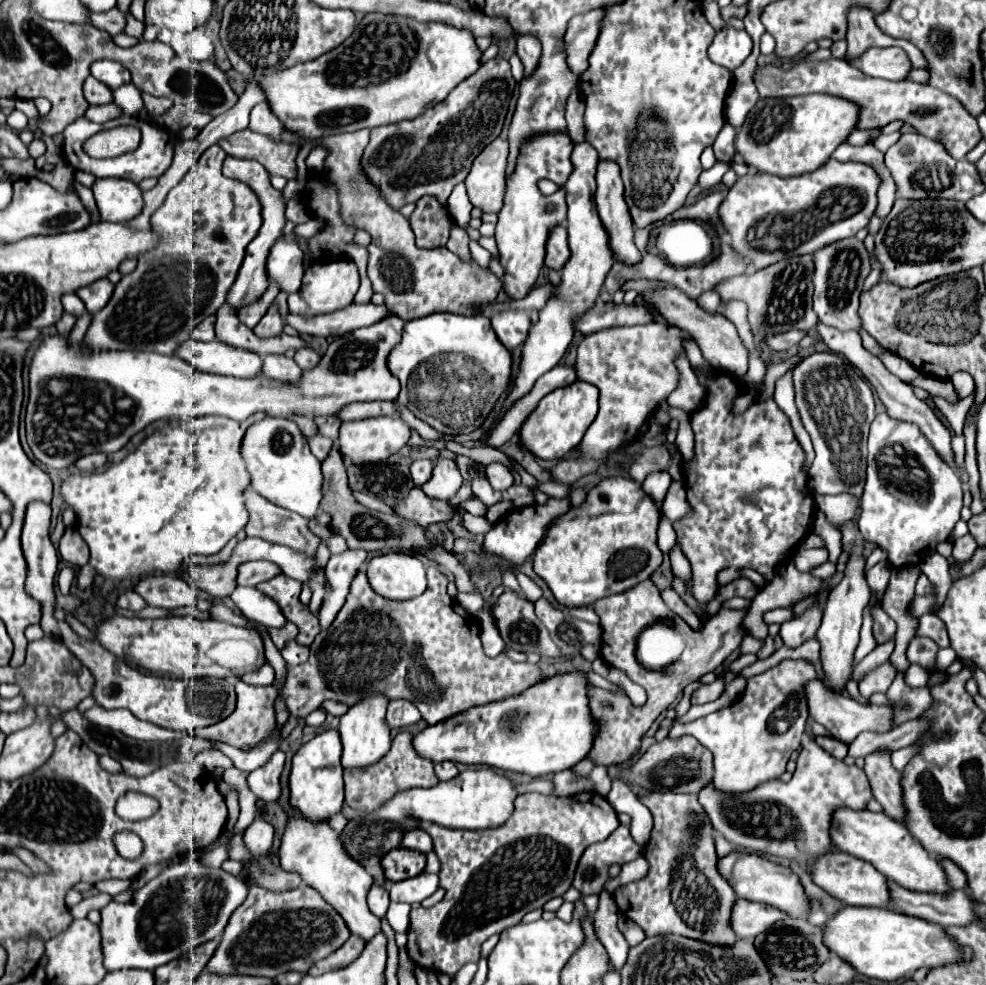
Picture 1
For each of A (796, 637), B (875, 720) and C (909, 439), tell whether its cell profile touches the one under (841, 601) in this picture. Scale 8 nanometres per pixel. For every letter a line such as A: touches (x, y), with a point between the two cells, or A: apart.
A: touches (820, 623)
B: touches (829, 689)
C: touches (860, 532)

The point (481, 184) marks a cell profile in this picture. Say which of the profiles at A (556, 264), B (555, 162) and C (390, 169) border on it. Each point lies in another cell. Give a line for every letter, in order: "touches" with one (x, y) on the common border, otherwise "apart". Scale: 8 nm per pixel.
A: apart
B: touches (504, 193)
C: touches (477, 156)

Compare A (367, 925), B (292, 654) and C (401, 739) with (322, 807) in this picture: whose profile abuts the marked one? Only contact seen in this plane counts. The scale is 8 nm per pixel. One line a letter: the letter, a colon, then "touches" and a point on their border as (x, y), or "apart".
A: touches (312, 822)
B: apart
C: touches (344, 784)

